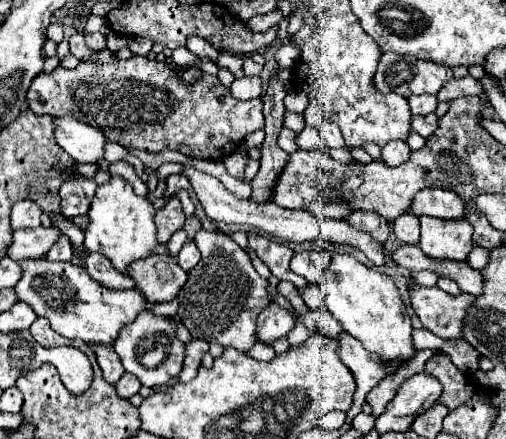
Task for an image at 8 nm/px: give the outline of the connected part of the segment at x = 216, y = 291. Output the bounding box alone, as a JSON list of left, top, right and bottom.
[177,230,269,352]

